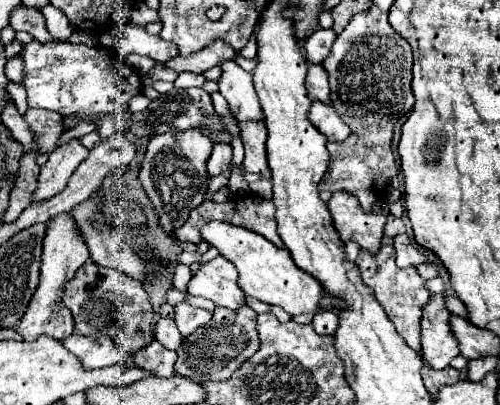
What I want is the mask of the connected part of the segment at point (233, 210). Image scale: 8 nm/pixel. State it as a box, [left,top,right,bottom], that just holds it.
[175,192,283,248]

